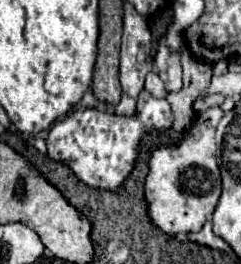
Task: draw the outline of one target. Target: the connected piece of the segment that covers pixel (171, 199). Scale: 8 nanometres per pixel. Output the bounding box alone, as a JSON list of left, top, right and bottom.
[146,107,224,235]

